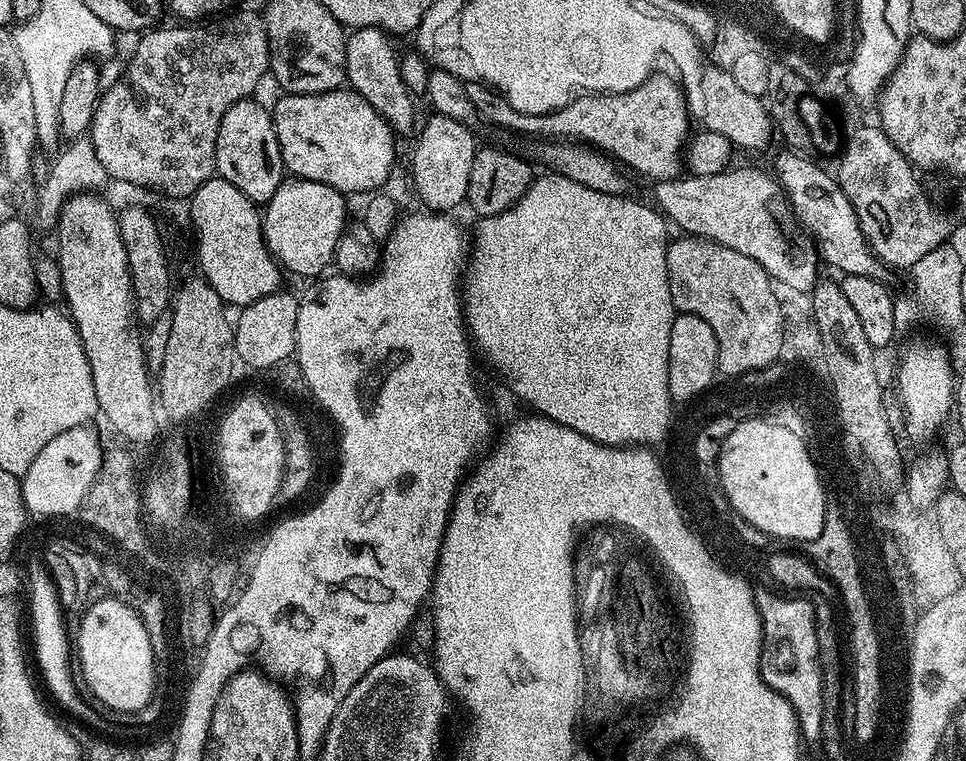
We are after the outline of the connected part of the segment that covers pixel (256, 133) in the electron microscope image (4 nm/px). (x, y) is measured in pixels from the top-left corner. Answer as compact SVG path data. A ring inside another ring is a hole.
M256 98L239 100L230 106L230 110L226 110L222 126L218 126L216 172L258 206L267 204L274 190L278 190L285 180L286 169L272 125L272 113L267 107L263 108Z

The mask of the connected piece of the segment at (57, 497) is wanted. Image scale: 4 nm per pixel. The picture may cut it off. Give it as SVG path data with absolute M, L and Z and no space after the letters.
M92 426L66 430L66 434L58 434L58 438L50 438L46 446L38 453L38 458L30 462L30 470L26 470L21 479L22 494L29 513L40 516L68 516L79 513L85 498L88 496L90 486L94 486L96 475L104 461L105 449L100 448L100 440Z

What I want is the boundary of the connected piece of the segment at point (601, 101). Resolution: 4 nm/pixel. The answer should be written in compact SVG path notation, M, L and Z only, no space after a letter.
M653 74L634 90L625 92L585 94L576 100L571 100L566 106L541 116L531 116L514 110L514 106L510 106L510 102L506 102L504 96L486 84L468 82L465 83L464 88L470 102L476 107L478 116L484 120L488 119L490 123L497 124L500 128L509 128L512 132L525 132L528 136L537 136L537 141L540 142L583 142L591 147L599 148L601 152L623 165L625 169L633 168L634 171L649 176L652 182L659 182L674 180L681 175L682 153L690 135L690 127L688 128L690 117L683 91L679 83L671 75L669 76Z

